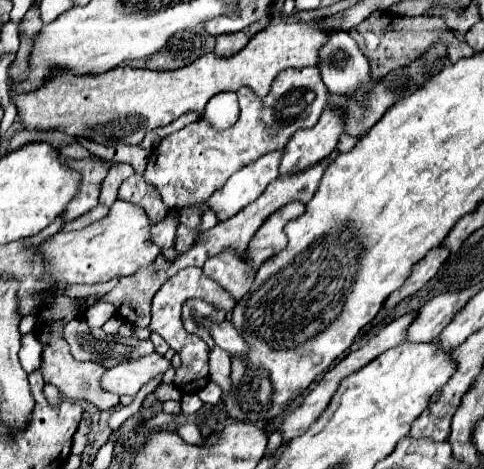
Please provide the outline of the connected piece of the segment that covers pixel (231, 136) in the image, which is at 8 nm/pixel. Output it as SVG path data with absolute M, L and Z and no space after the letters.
M316 66L282 70L274 78L272 88L264 100L246 86L236 94L240 102L240 118L228 130L212 130L208 122L200 118L182 130L168 134L154 148L156 162L146 164L144 182L158 190L168 208L204 204L212 192L222 188L234 172L256 162L256 158L264 154L282 150L296 130L312 128L328 102L328 88L324 82L320 82L320 72Z

